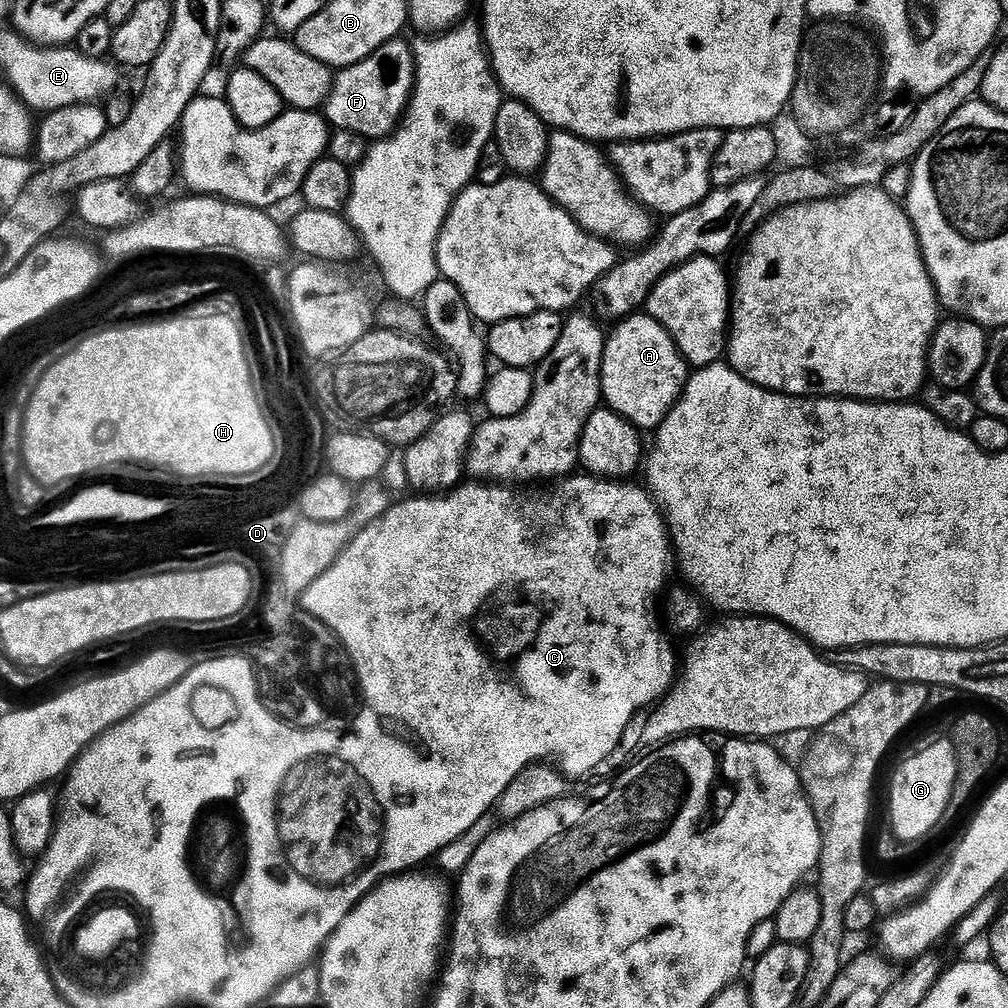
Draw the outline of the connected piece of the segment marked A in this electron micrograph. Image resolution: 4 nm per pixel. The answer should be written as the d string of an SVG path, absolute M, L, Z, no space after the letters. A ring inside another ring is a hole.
M633 314L617 324L620 325L610 332L604 346L600 371L603 403L631 424L659 426L684 394L690 375L689 365L676 348L670 333L654 317Z

